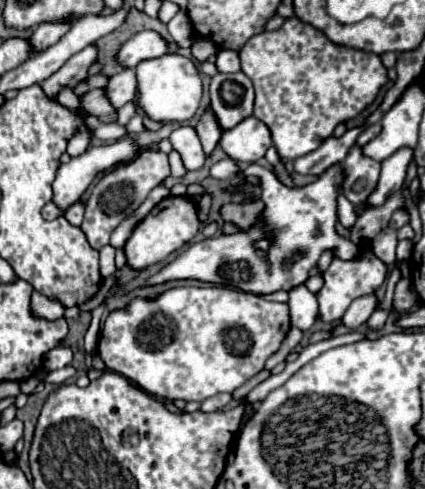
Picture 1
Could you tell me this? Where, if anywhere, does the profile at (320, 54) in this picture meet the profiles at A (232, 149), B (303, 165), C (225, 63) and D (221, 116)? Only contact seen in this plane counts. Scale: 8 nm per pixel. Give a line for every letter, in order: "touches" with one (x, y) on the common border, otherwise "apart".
A: touches (267, 126)
B: touches (313, 149)
C: touches (239, 60)
D: touches (252, 87)

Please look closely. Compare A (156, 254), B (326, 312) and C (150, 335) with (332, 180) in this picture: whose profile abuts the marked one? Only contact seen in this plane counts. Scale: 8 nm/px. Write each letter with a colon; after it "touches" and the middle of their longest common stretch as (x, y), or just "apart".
A: touches (177, 252)
B: touches (349, 260)
C: touches (234, 288)

